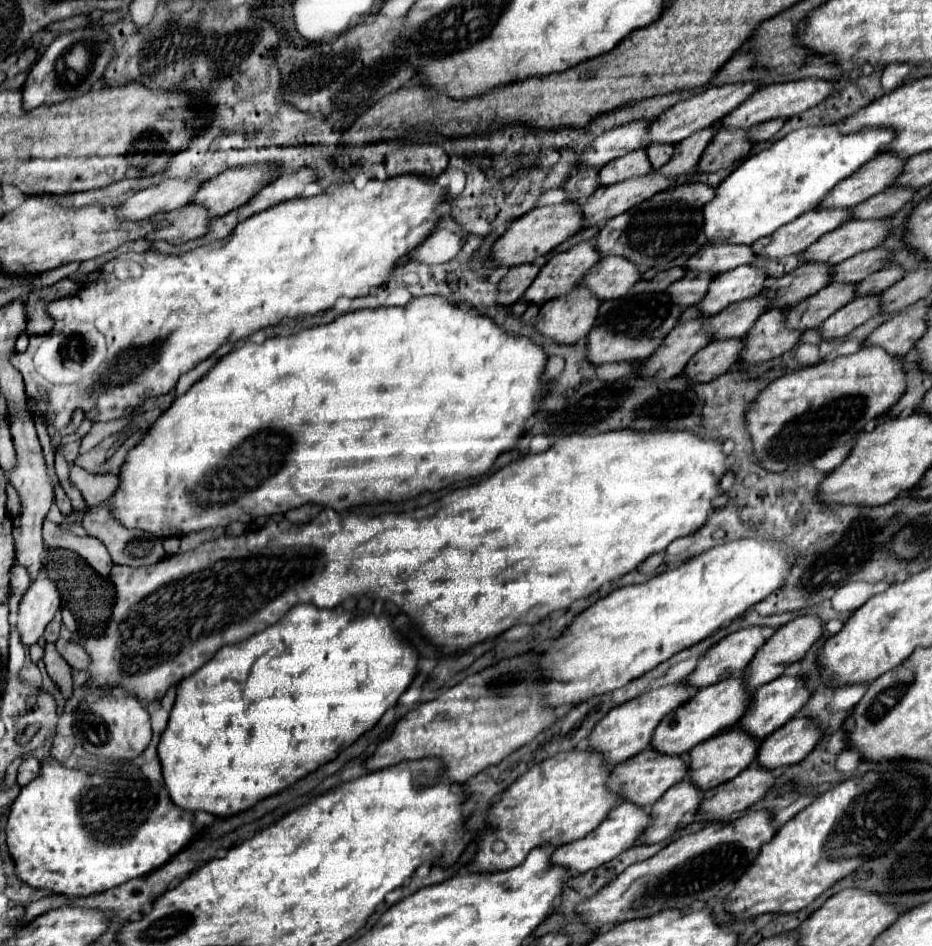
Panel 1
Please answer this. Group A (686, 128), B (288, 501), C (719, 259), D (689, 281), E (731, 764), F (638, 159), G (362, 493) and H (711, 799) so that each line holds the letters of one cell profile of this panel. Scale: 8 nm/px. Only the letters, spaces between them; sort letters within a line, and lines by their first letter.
A
B G
C
D
E
F
H

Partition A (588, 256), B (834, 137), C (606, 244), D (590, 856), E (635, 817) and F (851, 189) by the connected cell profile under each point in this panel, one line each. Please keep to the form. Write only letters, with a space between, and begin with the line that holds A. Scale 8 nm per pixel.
A
B
C
D E
F

